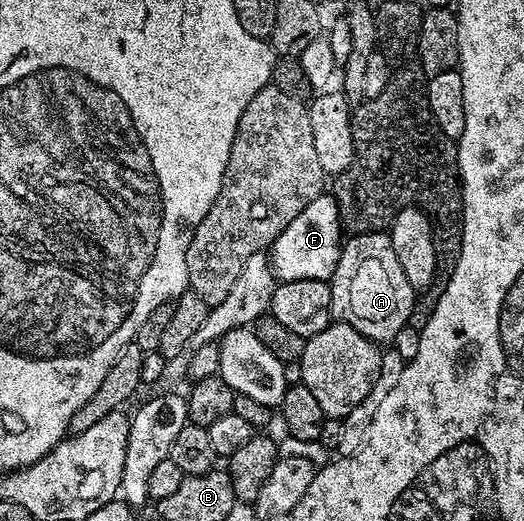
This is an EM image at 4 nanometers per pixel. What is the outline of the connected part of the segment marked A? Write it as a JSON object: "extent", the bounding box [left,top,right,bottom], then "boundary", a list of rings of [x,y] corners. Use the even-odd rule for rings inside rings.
{"extent":[329,232,415,341],"boundary":[[[388,232],[354,233],[342,244],[339,263],[329,281],[330,314],[340,324],[355,327],[369,341],[393,341],[407,326],[415,302],[415,290],[403,275],[403,266],[391,247]]]}

